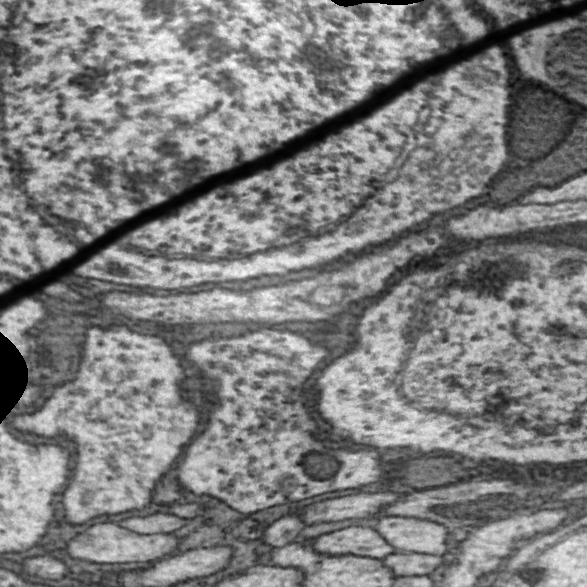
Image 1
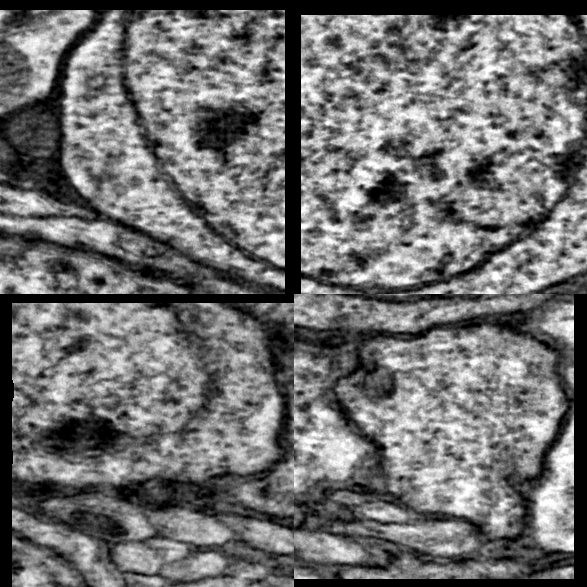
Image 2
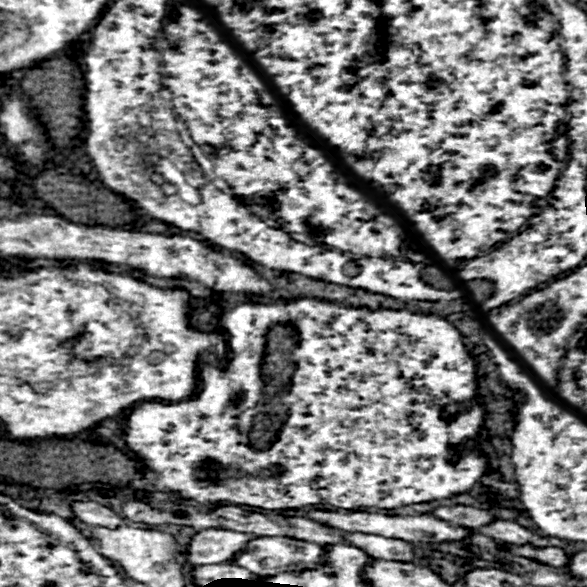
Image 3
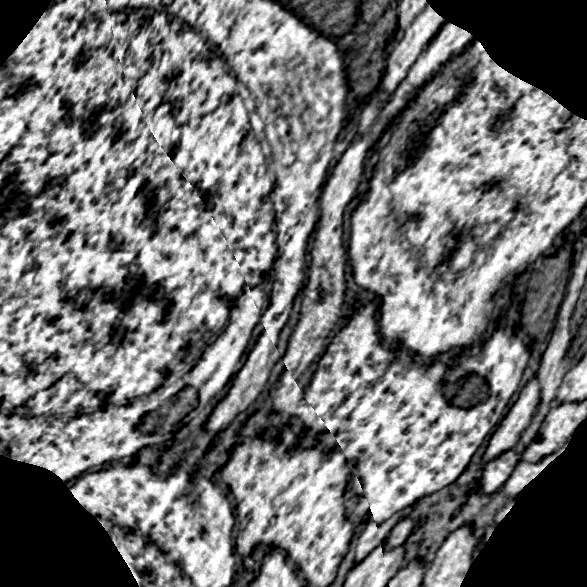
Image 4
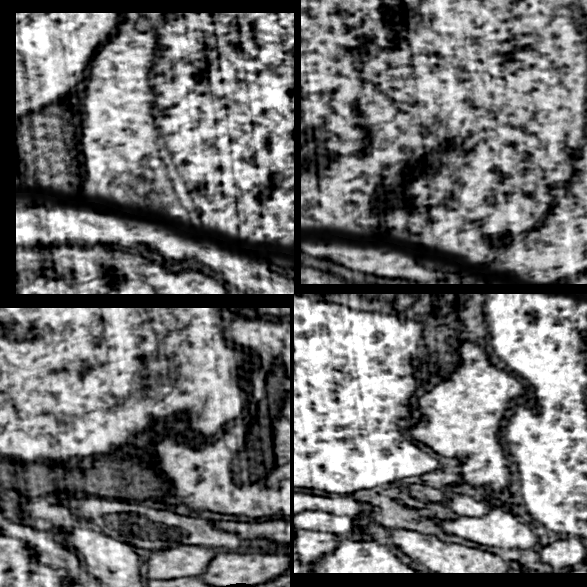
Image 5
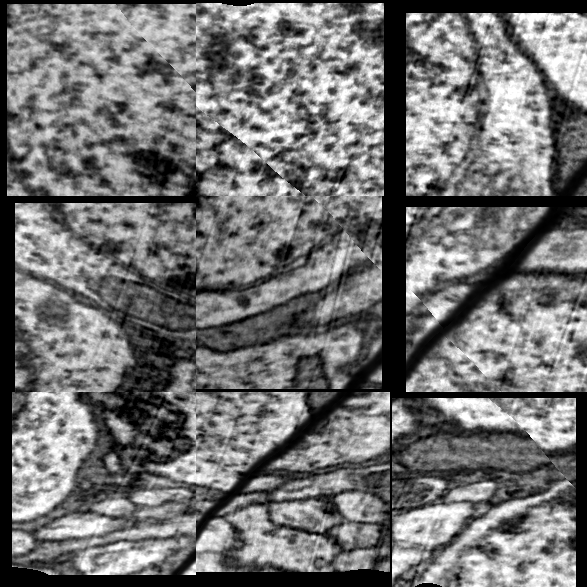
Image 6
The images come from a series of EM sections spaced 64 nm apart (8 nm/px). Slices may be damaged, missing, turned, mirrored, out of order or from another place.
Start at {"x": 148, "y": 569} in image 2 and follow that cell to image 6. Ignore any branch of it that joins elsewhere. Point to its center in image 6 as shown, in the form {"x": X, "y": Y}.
{"x": 363, "y": 507}

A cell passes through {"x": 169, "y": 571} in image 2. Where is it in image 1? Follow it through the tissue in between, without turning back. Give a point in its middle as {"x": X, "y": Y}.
{"x": 355, "y": 540}

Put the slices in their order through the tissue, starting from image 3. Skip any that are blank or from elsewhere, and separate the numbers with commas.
3, 6, 5, 4, 1, 2

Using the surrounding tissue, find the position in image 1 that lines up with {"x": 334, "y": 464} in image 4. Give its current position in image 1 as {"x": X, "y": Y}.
{"x": 172, "y": 439}

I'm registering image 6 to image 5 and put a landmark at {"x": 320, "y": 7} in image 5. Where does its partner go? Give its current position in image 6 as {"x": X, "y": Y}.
{"x": 298, "y": 33}

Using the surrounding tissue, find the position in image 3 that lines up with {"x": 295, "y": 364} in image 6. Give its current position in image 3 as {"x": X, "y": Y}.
{"x": 297, "y": 343}

